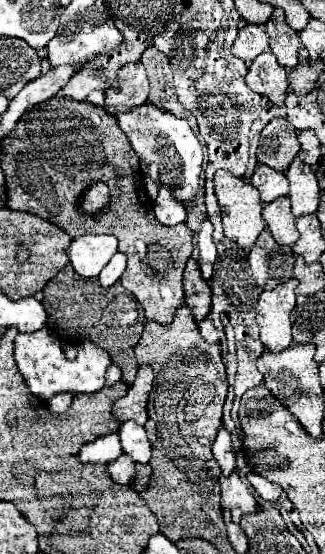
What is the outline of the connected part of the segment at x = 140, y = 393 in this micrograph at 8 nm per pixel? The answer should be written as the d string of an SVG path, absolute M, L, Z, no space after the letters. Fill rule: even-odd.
M140 365L136 381L128 389L128 393L118 401L114 401L112 405L114 421L122 425L124 421L132 419L138 425L144 425L148 421L146 403L148 403L148 393L152 391L152 383L154 383L154 373L148 369L148 365Z

